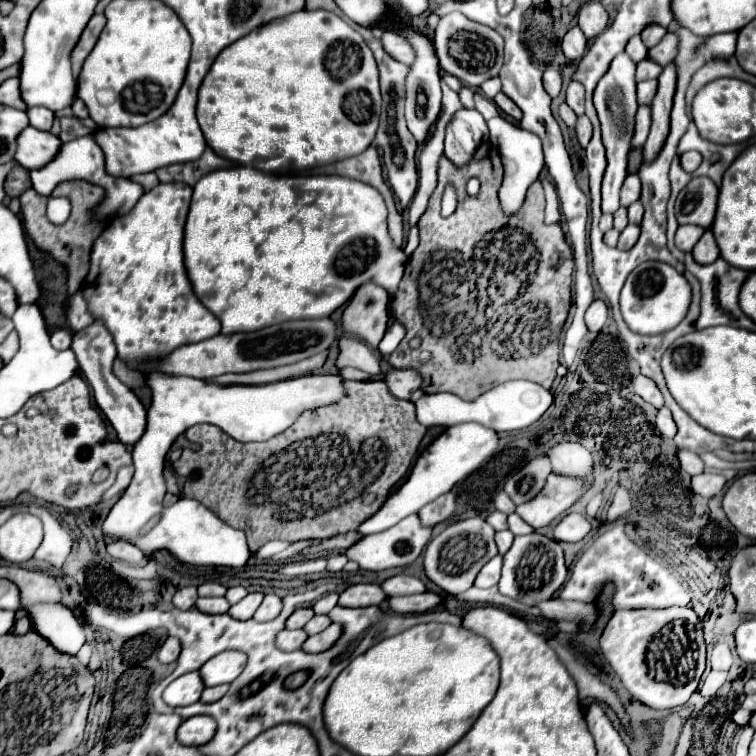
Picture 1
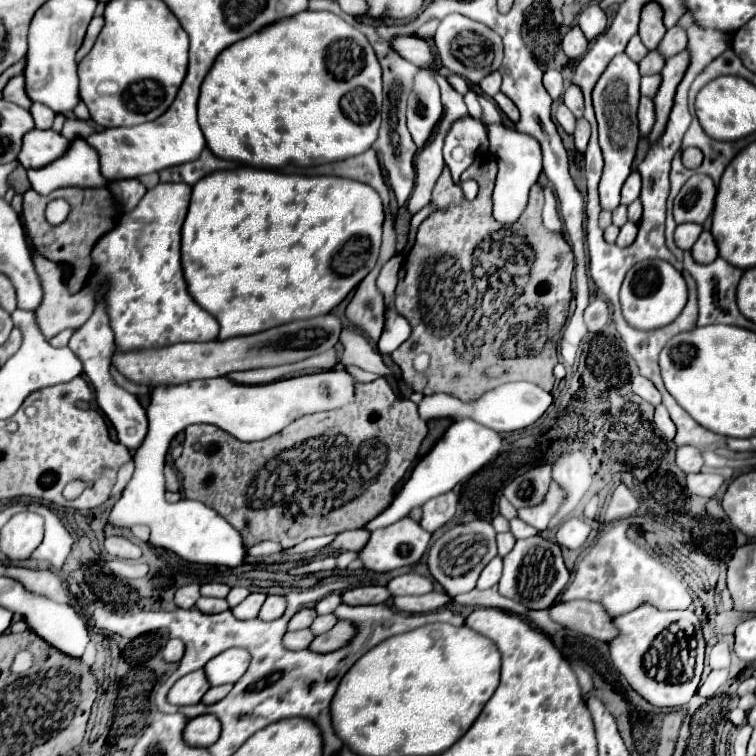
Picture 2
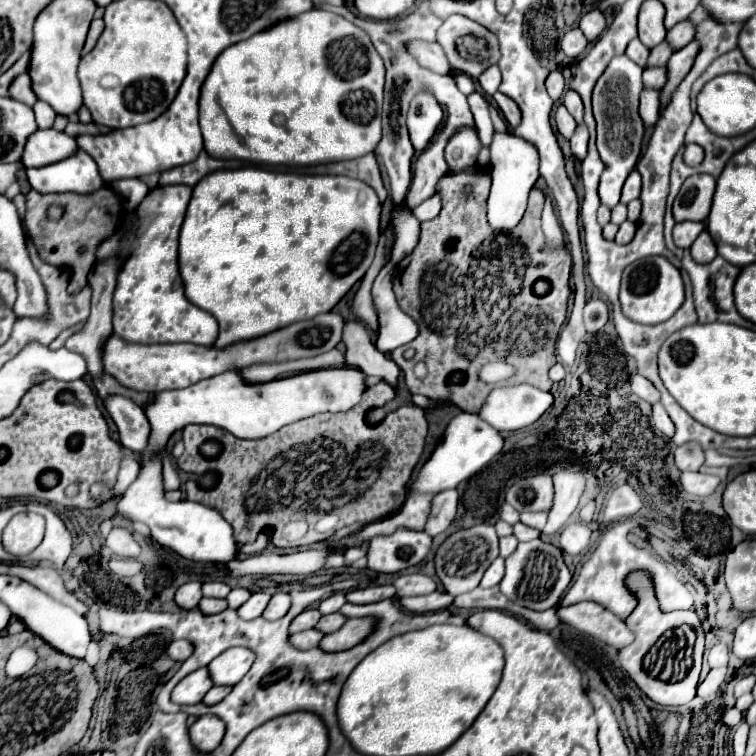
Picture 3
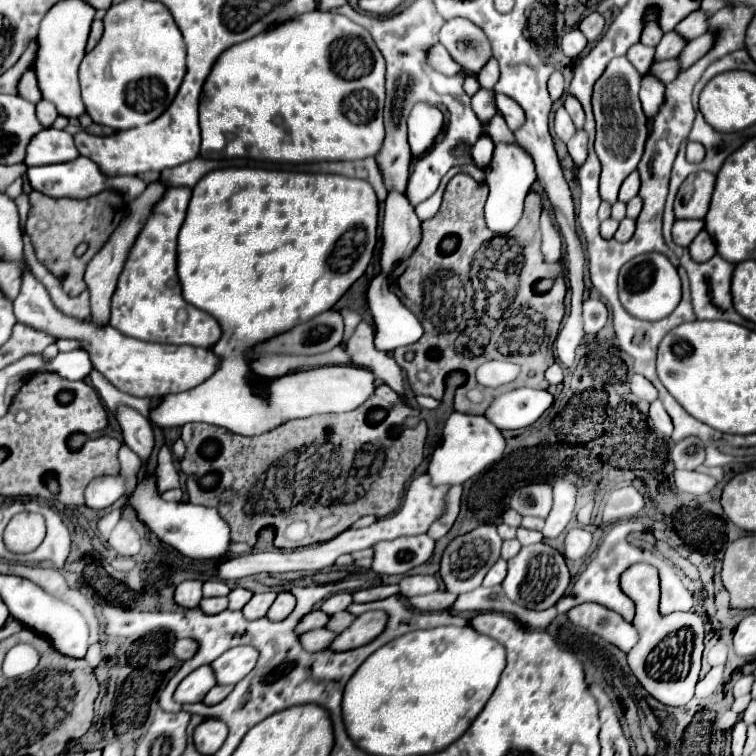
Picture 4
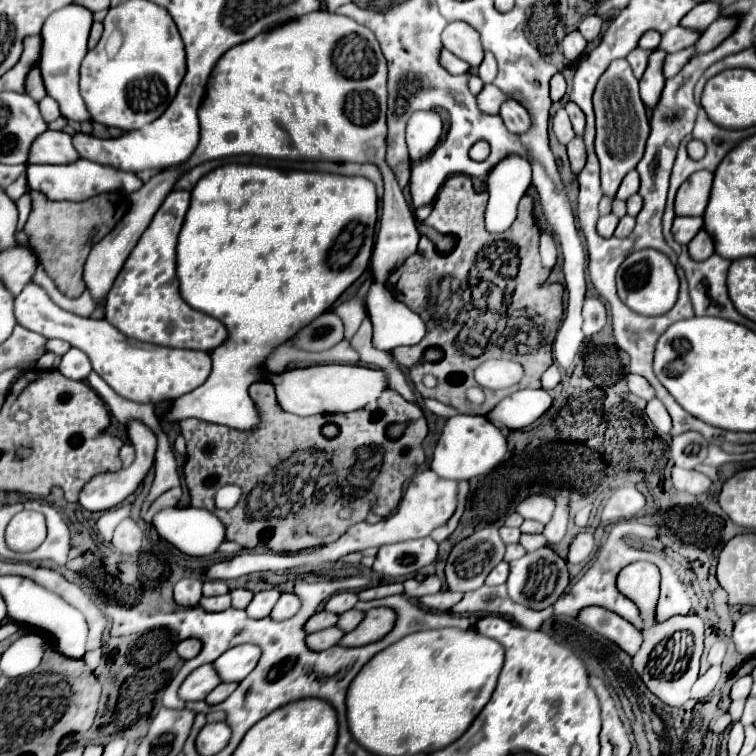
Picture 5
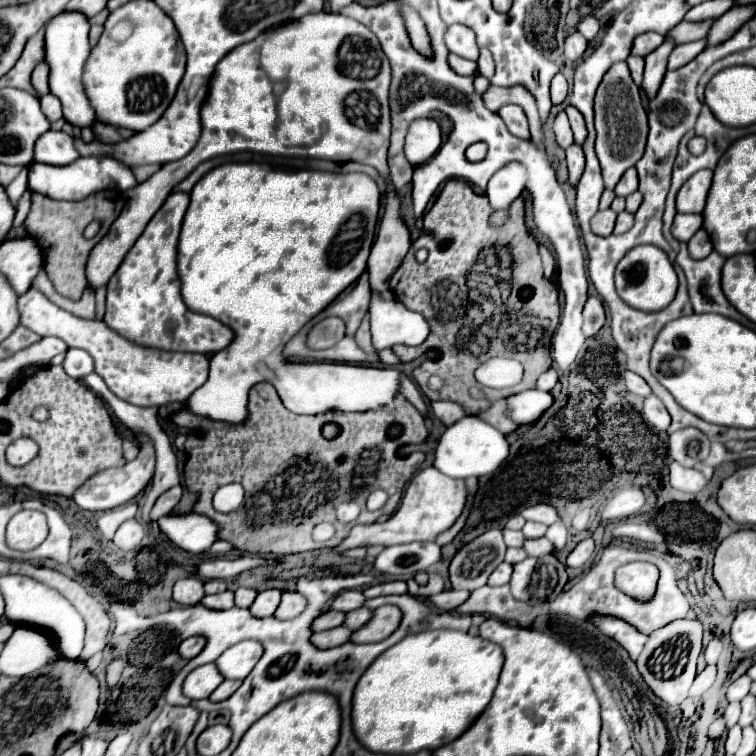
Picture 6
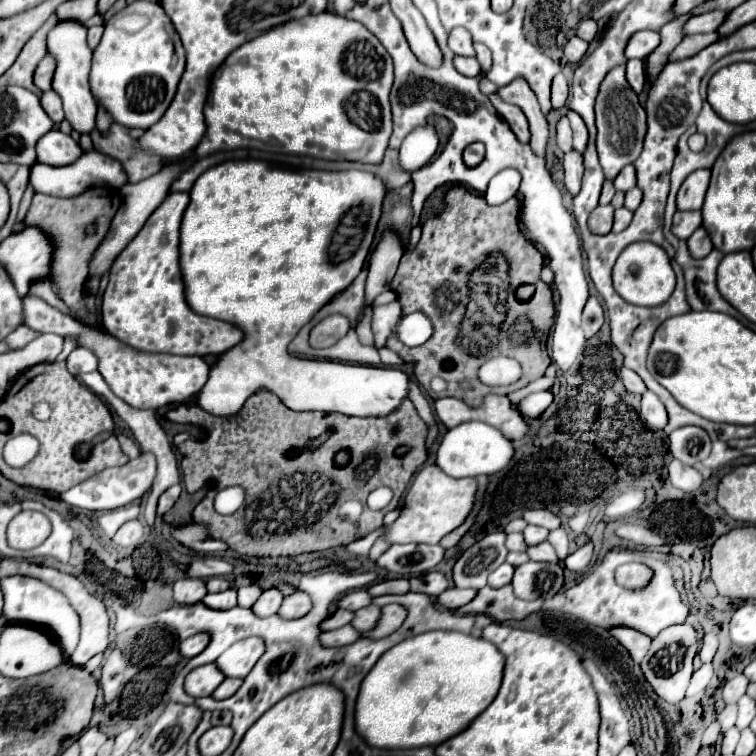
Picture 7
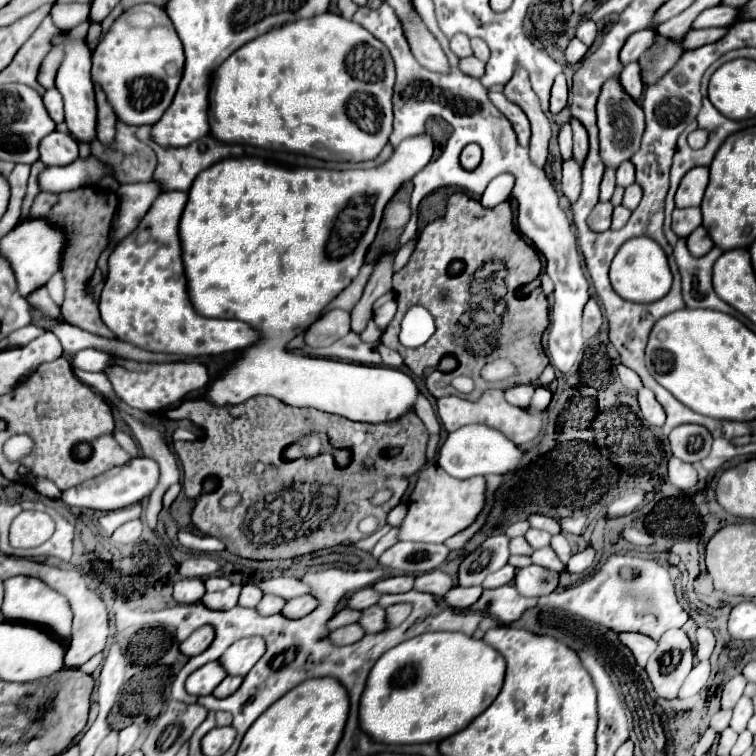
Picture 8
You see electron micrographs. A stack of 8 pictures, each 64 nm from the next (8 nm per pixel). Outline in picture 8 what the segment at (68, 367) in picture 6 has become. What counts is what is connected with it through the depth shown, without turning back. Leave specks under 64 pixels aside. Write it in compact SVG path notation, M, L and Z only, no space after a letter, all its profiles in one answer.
M86 348L86 350L78 350L72 356L70 364L72 364L74 370L86 370L86 372L104 370L104 364L108 364L108 356L104 352L100 352L100 350Z

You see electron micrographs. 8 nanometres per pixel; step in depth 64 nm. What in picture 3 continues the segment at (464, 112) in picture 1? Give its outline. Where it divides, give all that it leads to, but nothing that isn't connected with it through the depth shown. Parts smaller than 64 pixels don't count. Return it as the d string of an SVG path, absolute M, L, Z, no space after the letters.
M474 126L458 128L456 134L448 140L446 150L444 150L448 170L452 174L458 174L464 168L474 166L480 150L482 150L482 142L480 142L478 130Z

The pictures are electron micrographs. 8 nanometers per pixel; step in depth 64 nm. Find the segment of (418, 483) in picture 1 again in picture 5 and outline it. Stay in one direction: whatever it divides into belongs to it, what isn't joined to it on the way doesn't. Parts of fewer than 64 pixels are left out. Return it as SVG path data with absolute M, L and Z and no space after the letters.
M456 414L452 416L438 440L438 446L434 450L434 458L430 462L430 468L446 480L470 480L474 476L488 474L494 466L502 462L506 454L506 436L500 428L496 428L486 416L466 416Z

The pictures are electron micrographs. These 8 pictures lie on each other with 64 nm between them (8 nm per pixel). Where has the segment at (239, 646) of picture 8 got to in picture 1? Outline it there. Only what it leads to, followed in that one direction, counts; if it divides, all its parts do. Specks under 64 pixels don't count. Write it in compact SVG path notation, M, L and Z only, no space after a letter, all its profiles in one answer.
M226 650L210 658L200 668L200 678L206 686L218 686L218 684L230 684L240 676L244 670L246 656L238 650Z

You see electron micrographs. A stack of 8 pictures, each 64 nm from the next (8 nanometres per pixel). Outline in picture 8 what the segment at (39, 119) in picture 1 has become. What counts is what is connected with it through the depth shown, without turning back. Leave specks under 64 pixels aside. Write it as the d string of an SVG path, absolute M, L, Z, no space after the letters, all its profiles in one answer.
M56 88L46 90L44 94L44 106L54 122L64 122L64 108L62 108L62 96Z

